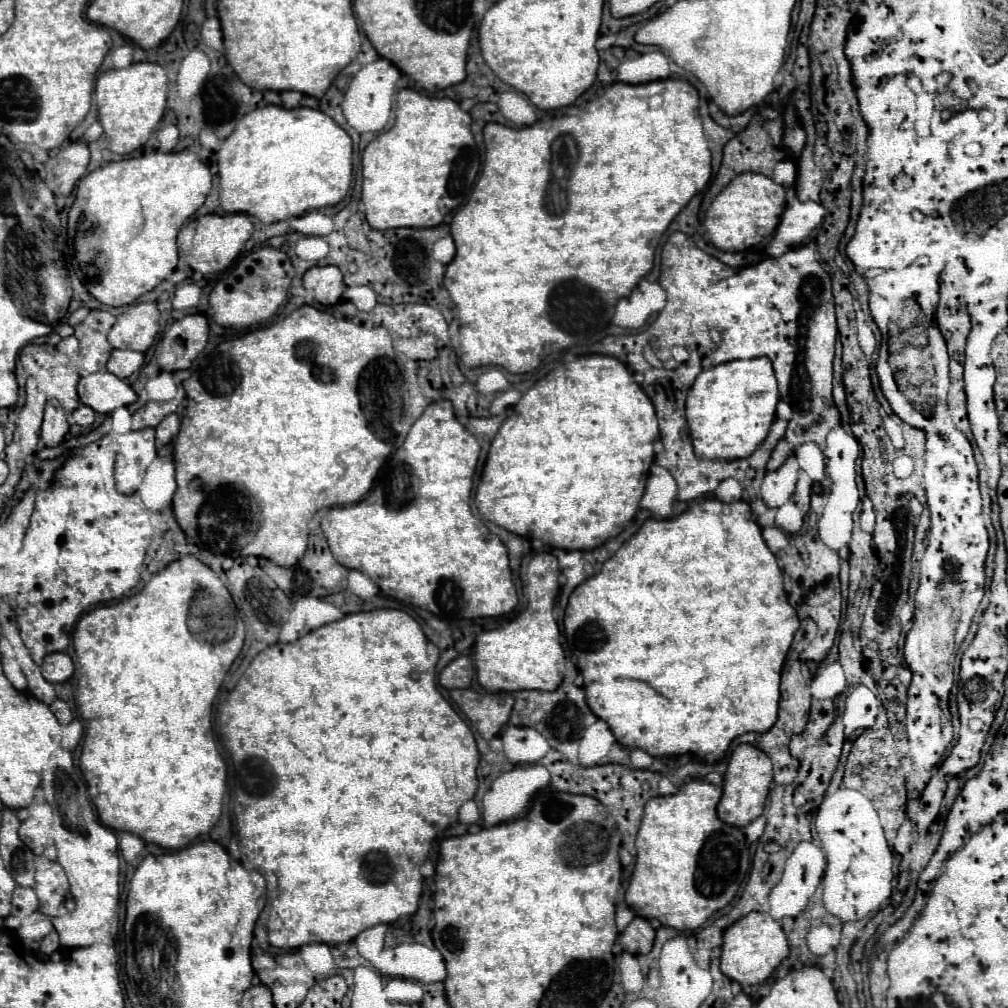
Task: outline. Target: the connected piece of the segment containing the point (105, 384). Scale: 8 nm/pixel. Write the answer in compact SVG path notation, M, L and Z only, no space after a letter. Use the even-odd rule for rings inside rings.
M108 370L82 374L78 384L78 396L86 406L102 414L110 414L112 410L138 400L127 380L114 376Z

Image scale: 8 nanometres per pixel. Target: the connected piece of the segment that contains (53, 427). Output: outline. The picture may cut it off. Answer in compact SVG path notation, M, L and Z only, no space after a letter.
M48 400L42 424L42 442L46 446L56 446L66 432L68 432L68 412L64 412L64 408L56 400Z

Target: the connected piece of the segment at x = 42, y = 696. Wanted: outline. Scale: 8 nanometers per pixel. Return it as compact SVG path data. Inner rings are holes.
M40 674L40 680L28 680L28 688L30 692L38 698L38 700L44 700L46 704L52 704L56 700L56 690L50 682L46 682Z

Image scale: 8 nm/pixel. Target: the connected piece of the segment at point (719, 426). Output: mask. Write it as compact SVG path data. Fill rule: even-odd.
M768 356L728 360L702 370L686 400L686 418L692 430L694 452L704 458L742 458L752 454L776 418L778 386Z

